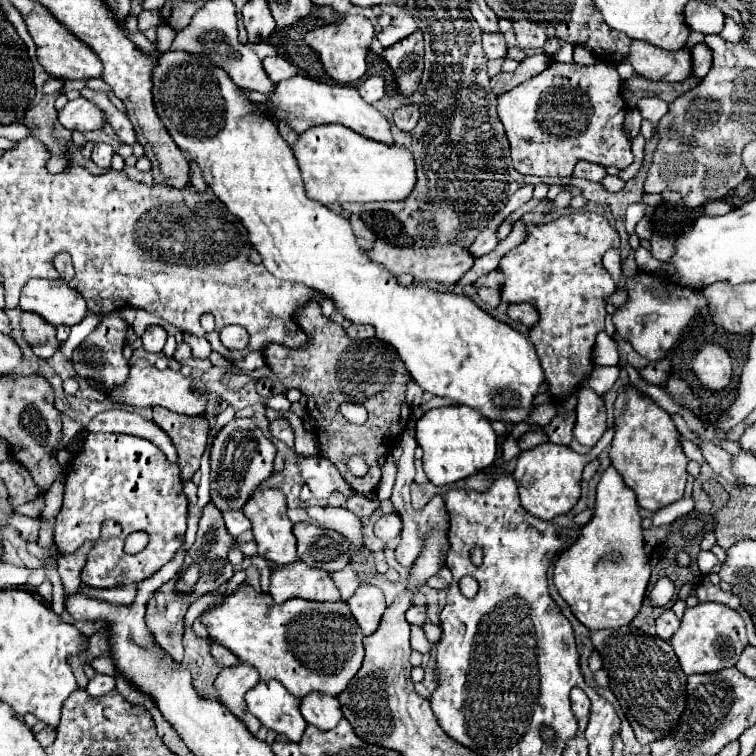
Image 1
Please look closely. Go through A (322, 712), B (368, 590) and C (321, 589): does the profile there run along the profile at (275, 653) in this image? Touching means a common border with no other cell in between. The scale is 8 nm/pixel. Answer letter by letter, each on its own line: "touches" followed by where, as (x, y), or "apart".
A: touches (319, 691)
B: touches (354, 619)
C: touches (300, 598)

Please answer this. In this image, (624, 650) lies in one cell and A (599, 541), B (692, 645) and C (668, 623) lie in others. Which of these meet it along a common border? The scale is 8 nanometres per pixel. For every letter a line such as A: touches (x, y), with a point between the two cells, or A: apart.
A: touches (611, 628)
B: touches (677, 659)
C: touches (661, 638)

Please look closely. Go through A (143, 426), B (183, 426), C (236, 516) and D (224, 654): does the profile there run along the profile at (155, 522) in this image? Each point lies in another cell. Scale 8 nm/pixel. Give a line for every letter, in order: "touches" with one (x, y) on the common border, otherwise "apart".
A: touches (139, 437)
B: touches (179, 472)
C: apart
D: apart

